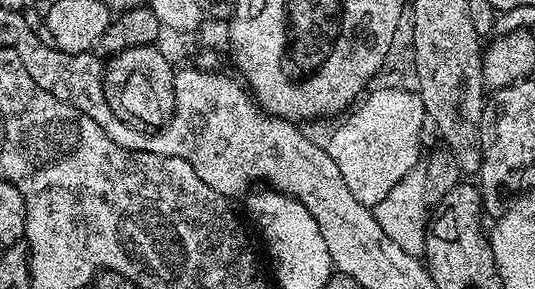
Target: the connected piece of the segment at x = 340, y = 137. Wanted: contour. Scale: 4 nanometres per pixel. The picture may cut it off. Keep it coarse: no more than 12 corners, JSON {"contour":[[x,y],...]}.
{"contour":[[376,88],[324,144],[367,206],[419,167],[426,107]]}

